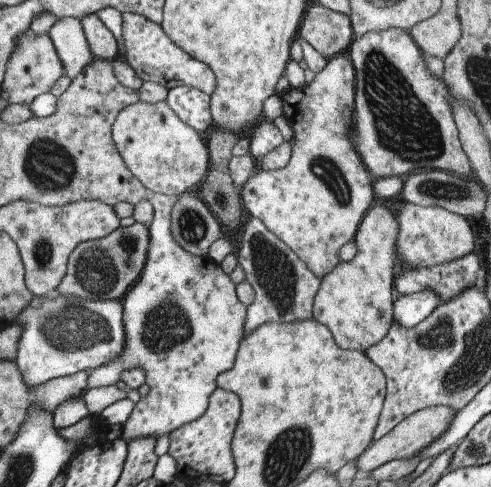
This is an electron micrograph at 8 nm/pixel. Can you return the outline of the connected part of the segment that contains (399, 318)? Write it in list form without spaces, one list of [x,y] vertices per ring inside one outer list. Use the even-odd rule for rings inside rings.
[[[430,289],[402,295],[393,302],[393,320],[405,327],[414,326],[422,322],[440,303],[437,292]]]

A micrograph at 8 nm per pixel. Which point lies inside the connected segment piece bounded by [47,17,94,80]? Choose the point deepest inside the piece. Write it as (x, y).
(68, 37)

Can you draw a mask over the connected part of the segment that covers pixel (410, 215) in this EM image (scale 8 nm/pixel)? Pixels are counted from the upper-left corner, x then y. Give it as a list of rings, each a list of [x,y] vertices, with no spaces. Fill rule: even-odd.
[[[405,202],[400,206],[396,218],[400,227],[397,236],[397,255],[401,268],[430,268],[458,259],[474,250],[474,232],[468,219],[444,207],[426,207]]]

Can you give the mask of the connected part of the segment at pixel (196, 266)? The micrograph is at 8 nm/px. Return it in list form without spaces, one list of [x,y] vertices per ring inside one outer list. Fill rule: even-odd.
[[[160,193],[149,195],[153,208],[153,219],[149,224],[150,244],[147,259],[139,279],[123,296],[123,321],[125,328],[125,347],[113,361],[100,365],[89,372],[88,389],[115,385],[119,376],[128,369],[142,367],[145,370],[145,383],[150,390],[146,398],[140,399],[130,418],[123,425],[121,437],[125,441],[142,437],[155,437],[163,443],[168,434],[183,424],[191,423],[202,416],[209,405],[212,392],[218,389],[216,377],[232,368],[240,343],[244,338],[244,325],[247,306],[255,299],[255,292],[248,281],[235,285],[219,264],[199,257],[182,248],[171,232],[171,212],[176,195]]]

